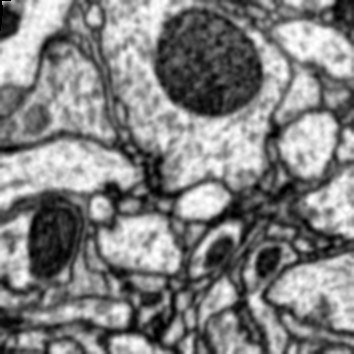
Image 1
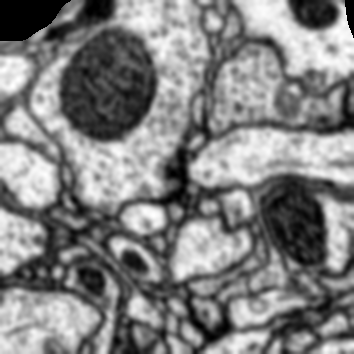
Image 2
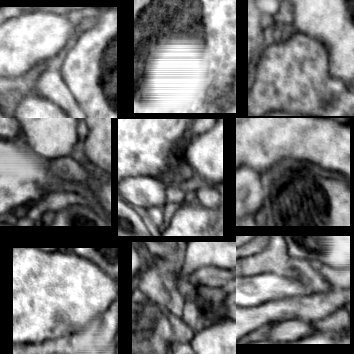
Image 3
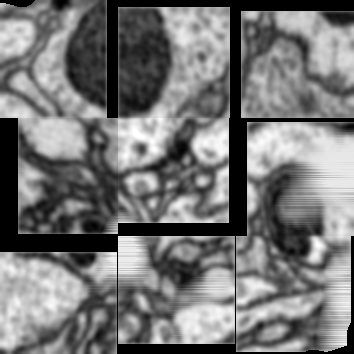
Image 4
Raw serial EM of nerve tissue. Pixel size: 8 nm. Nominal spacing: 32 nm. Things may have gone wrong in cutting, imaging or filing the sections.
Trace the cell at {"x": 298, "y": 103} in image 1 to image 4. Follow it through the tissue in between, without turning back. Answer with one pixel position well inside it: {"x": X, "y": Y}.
{"x": 19, "y": 81}

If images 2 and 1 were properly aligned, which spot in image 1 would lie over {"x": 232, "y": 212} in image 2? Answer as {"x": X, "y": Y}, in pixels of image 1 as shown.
{"x": 110, "y": 215}

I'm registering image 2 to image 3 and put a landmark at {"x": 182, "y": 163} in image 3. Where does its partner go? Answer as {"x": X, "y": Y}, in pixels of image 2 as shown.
{"x": 180, "y": 181}

